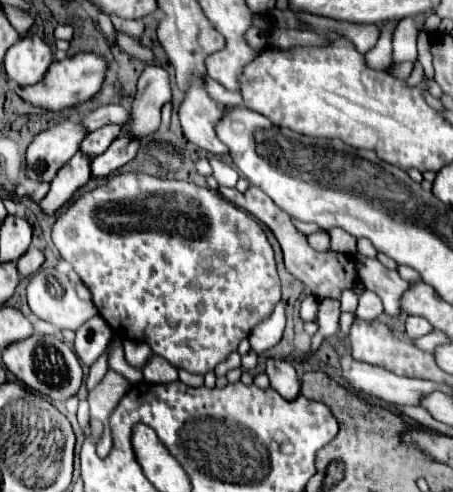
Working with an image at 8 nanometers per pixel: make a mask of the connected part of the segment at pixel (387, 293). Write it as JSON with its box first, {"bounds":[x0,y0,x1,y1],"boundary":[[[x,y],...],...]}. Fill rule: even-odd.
{"bounds":[356,255,410,317],"boundary":[[[356,255],[356,263],[358,263],[358,273],[360,273],[362,281],[366,283],[366,289],[374,291],[382,299],[384,313],[388,317],[398,317],[402,313],[400,299],[406,293],[406,289],[410,287],[408,281],[404,281],[398,275],[398,271],[386,269],[378,259],[368,259],[368,257]]]}

